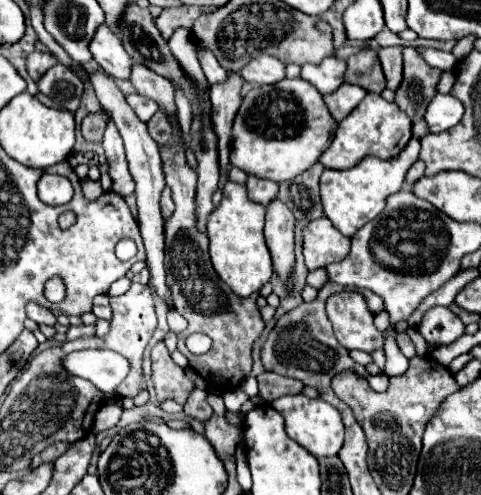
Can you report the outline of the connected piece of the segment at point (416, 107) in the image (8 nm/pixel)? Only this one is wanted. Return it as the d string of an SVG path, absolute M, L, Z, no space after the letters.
M404 48L404 80L396 90L396 104L412 118L414 138L428 134L424 112L436 94L436 82L442 70L428 66L414 48Z

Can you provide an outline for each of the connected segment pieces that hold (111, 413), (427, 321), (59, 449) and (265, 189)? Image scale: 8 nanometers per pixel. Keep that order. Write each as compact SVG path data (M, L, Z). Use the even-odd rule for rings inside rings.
M104 404L98 414L96 414L96 420L94 420L94 426L92 430L98 434L106 428L112 428L118 420L120 420L120 414L122 414L122 408L120 406L110 406L110 404Z
M436 306L436 308L432 308L424 314L422 324L418 326L418 330L426 338L426 342L450 344L464 334L464 324L448 308Z
M56 442L50 445L46 450L33 457L30 468L34 469L44 462L55 462L69 446L68 442Z
M248 176L248 198L256 204L268 206L272 200L276 200L278 184L272 180L256 180L256 176Z

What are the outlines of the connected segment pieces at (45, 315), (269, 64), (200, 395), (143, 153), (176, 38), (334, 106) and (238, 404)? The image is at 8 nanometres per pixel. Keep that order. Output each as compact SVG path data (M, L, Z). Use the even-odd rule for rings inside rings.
M28 304L26 308L28 318L32 318L38 324L48 324L48 326L56 326L56 316L48 310L48 308L40 308L36 304Z
M262 54L258 58L252 58L242 70L240 70L242 78L246 82L252 82L252 84L276 84L280 82L286 74L284 74L284 64L280 60L276 60L274 56L268 56L268 54Z
M194 388L184 404L184 412L186 416L190 418L196 418L196 420L208 420L212 416L212 408L210 404L206 402L206 396L208 392L206 390L200 390L200 388Z
M90 74L90 82L92 82L92 88L94 88L102 108L112 114L112 118L120 130L120 136L124 138L128 170L136 184L134 194L136 194L136 204L138 204L138 224L140 224L140 234L142 234L144 246L146 246L146 264L150 270L150 284L154 286L158 298L168 306L168 310L174 310L174 302L172 302L172 294L166 284L166 270L164 270L164 218L160 212L160 194L162 194L166 182L164 182L164 174L162 174L162 160L158 154L158 146L148 136L146 124L138 120L138 116L132 112L124 94L120 92L120 88L114 84L114 80L110 76Z
M174 28L170 40L170 50L172 54L176 54L176 58L180 60L180 66L188 72L188 76L196 76L196 82L206 82L200 62L196 60L196 52L194 52L194 42L192 42L192 34L186 28Z
M342 84L336 92L326 94L324 102L326 102L332 118L340 122L342 118L346 118L362 102L364 96L366 96L364 88L354 86L354 84Z
M228 390L222 395L224 404L227 410L241 413L241 408L244 402L248 400L248 396L242 390Z

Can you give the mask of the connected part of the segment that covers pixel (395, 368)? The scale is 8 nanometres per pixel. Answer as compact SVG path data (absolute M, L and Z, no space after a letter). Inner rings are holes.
M394 334L388 336L388 340L384 344L384 352L386 352L386 366L382 368L380 374L384 374L384 376L404 374L408 368L408 358L398 350L398 346L394 342Z

